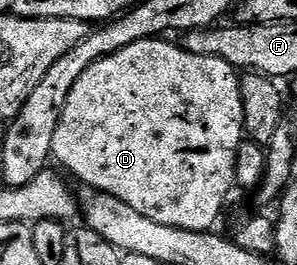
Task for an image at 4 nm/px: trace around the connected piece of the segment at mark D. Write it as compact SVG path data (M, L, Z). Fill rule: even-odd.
M149 38L143 42L132 44L123 50L117 50L106 58L101 58L80 80L76 80L72 92L68 92L68 104L64 104L60 124L56 124L56 136L52 140L52 155L55 163L59 162L71 179L79 178L83 187L96 190L99 194L111 194L116 200L124 200L128 208L136 208L148 220L156 220L156 224L168 224L172 228L188 228L189 230L214 230L218 217L226 206L226 197L230 189L235 189L236 156L240 144L244 140L244 100L242 99L242 79L239 71L224 60L212 56L196 56L183 50L181 45L169 46L169 41Z

